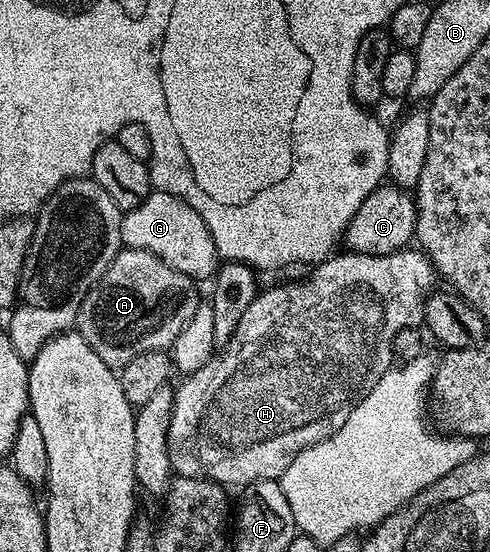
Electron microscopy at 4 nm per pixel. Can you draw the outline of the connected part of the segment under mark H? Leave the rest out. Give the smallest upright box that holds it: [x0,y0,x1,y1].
[167,250,435,486]

